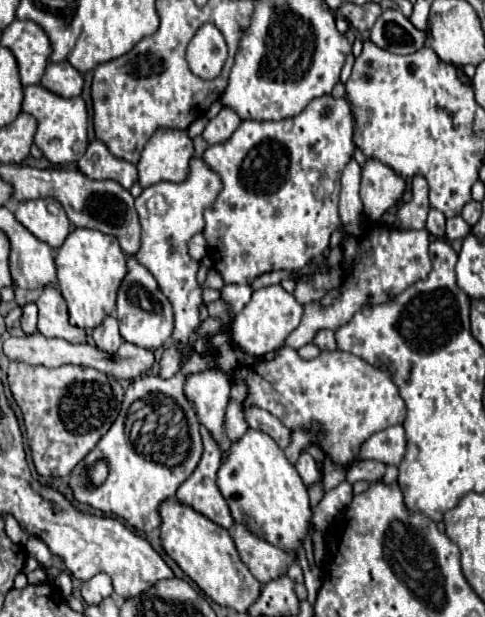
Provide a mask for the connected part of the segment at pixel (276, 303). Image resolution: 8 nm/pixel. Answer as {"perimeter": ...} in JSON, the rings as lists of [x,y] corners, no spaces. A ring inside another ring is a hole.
{"perimeter":[[[270,285],[252,293],[250,303],[236,313],[232,323],[232,339],[246,353],[262,357],[270,351],[276,351],[284,345],[286,337],[300,325],[302,321],[302,305],[294,299],[292,293],[284,291],[282,285]]]}

